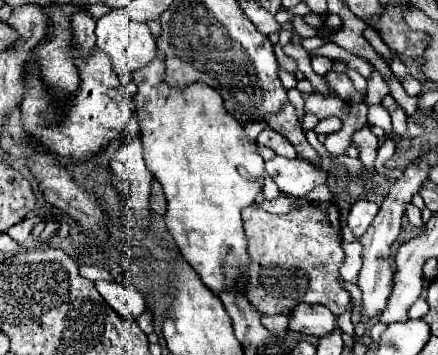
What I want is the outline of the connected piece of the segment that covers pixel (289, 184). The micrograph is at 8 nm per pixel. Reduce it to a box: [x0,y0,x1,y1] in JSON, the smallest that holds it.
[266,156,330,198]

